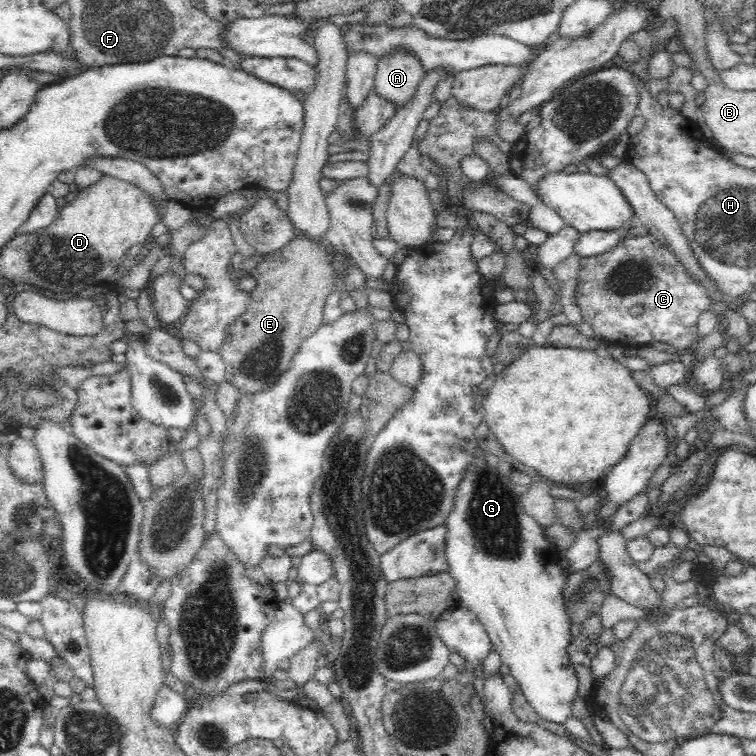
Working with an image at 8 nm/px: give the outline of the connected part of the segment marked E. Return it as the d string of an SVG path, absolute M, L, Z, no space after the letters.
M300 231L280 250L265 254L263 260L251 270L256 286L249 292L250 302L244 314L225 330L225 339L217 350L226 363L224 380L234 384L240 393L255 393L271 387L290 366L301 342L325 323L323 309L327 296L338 288L334 283L336 270L330 259L334 254L334 248L324 240L324 236L314 239Z

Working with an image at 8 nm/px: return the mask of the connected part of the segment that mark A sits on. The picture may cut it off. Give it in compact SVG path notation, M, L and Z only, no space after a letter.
M394 50L390 54L384 54L378 59L378 65L375 73L373 89L385 100L392 102L397 110L402 108L404 104L408 104L408 100L416 94L420 82L424 80L425 71L420 60L412 52L403 52L403 50Z

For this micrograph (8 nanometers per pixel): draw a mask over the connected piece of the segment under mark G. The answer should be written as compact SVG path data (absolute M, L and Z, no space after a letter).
M481 458L479 464L470 464L464 470L464 478L456 490L455 508L448 516L446 525L448 530L446 559L448 559L448 572L457 583L456 594L459 598L458 606L471 610L476 618L484 625L488 637L491 639L493 649L500 655L501 662L508 665L510 674L519 684L528 704L544 719L554 722L554 724L564 724L572 714L572 702L578 694L578 677L574 671L574 663L570 659L572 655L571 641L573 637L570 633L570 613L564 605L564 595L562 590L566 586L567 574L559 563L557 547L548 540L545 530L538 525L530 515L524 511L521 502L521 490L510 480L510 477L502 475L495 467L488 466Z

